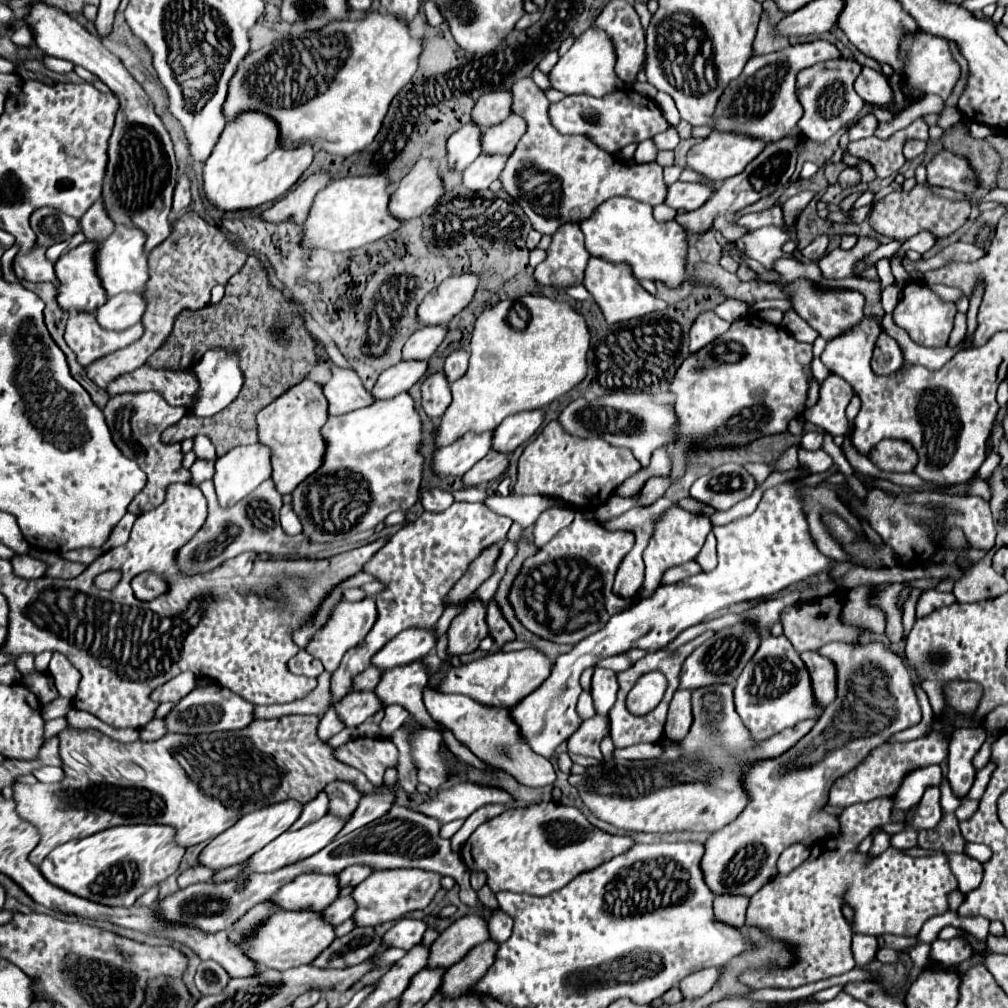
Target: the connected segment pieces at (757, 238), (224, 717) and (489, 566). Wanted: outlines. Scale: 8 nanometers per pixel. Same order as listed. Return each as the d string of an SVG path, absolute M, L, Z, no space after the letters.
M764 226L744 234L738 240L738 250L744 252L748 258L758 258L758 262L764 264L766 268L772 268L772 264L782 256L794 258L792 254L782 252L782 244L788 240L790 240L790 234L786 232L786 228Z
M210 684L206 688L194 688L188 696L184 696L168 714L166 724L168 732L188 732L188 734L202 734L202 732L222 732L222 730L242 730L254 720L254 704L244 700L242 696L226 690L218 684Z
M488 546L486 550L482 550L482 554L470 564L468 572L450 590L450 594L446 596L446 600L458 604L466 596L470 596L484 580L488 580L494 574L494 564L496 564L496 560L500 556L500 548L502 546Z

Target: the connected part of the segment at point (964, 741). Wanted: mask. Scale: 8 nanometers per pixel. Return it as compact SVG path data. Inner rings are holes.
M977 727L962 728L962 730L952 733L948 749L948 780L955 796L965 796L972 788L972 782L976 776L976 768L972 766L972 758L986 740L987 732L984 727Z

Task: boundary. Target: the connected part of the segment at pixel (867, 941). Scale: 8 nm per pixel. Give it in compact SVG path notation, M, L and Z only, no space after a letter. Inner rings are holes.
M854 934L856 938L852 938L852 952L854 952L854 960L856 966L864 966L870 960L874 960L876 950L878 950L878 942L874 936L864 936L864 934Z

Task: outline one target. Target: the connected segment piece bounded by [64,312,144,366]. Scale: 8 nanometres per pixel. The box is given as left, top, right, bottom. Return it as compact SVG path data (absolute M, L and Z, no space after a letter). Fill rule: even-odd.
M76 312L68 318L64 340L76 354L78 362L82 366L88 366L94 360L132 344L142 334L144 326L140 322L130 326L128 330L114 332L98 326L94 312Z

